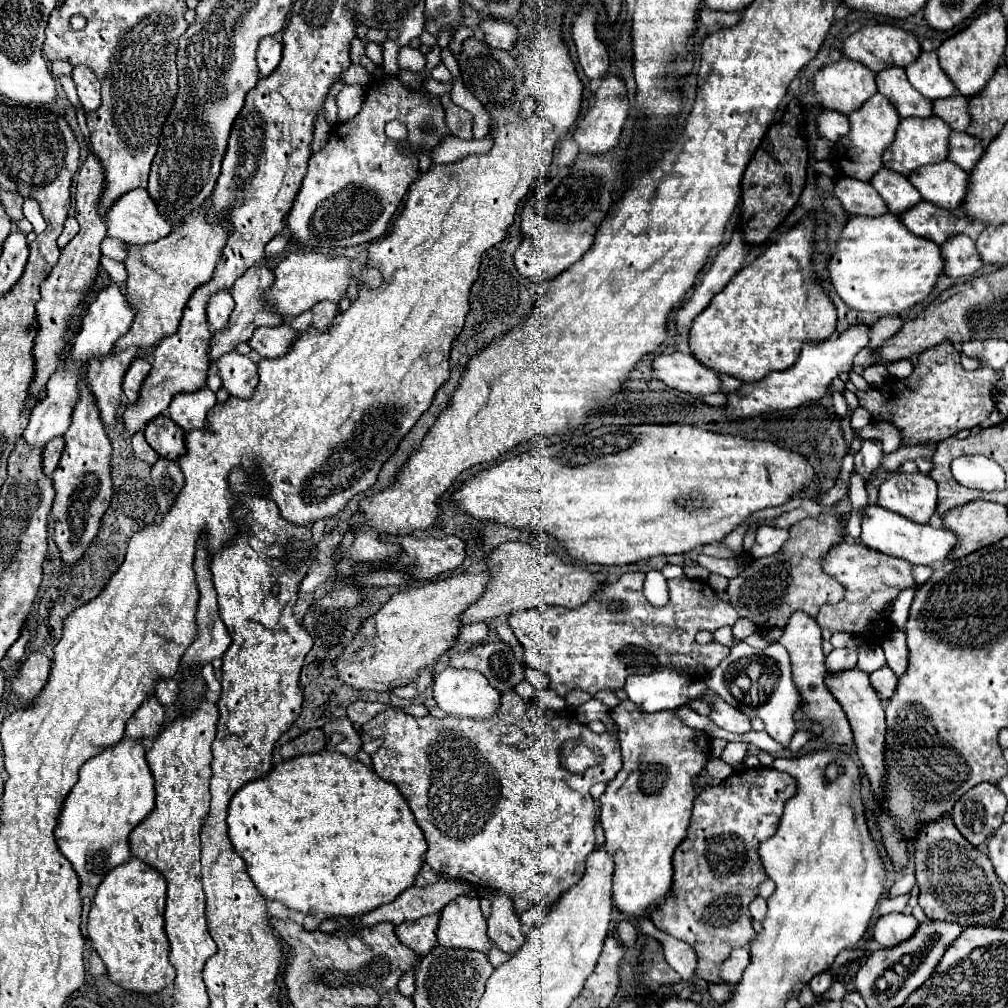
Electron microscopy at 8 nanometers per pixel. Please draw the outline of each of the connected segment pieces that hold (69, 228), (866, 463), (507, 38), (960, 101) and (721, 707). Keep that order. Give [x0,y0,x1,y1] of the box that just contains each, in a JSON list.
[[58,213,78,249],[854,441,882,483],[478,17,516,51],[934,95,970,131],[704,691,752,733]]

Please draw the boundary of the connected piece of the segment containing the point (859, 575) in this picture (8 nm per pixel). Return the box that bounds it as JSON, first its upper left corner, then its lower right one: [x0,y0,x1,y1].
[816,541,914,643]

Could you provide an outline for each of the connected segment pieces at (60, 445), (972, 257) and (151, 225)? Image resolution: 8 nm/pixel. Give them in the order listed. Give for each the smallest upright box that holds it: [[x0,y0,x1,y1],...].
[[42,437,64,477],[942,235,982,277],[106,189,172,245]]

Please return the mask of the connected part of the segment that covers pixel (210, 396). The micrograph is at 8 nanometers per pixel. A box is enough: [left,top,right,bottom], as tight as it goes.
[168,387,216,433]

